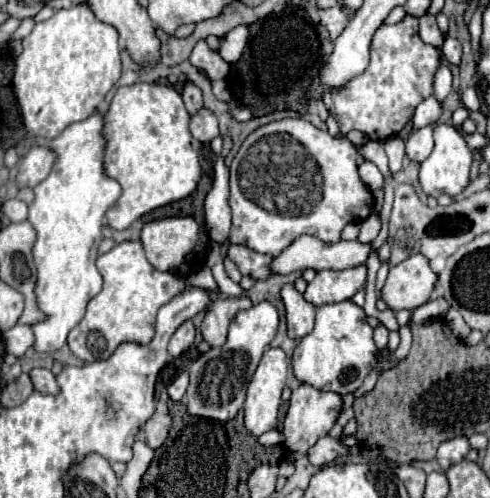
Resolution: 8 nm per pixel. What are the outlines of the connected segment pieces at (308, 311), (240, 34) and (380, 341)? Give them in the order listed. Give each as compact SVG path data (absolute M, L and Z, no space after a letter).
M284 285L282 301L286 307L286 323L288 323L288 337L302 339L314 327L314 305L308 303L294 285Z
M240 25L236 29L232 29L226 37L224 37L224 43L220 47L220 57L228 63L236 63L246 47L246 41L248 41L248 27L246 25Z
M382 324L376 327L374 330L374 342L379 352L381 352L387 345L389 330Z

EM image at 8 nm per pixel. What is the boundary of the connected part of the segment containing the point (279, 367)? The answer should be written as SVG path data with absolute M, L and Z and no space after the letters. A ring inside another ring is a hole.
M266 349L246 393L246 429L252 435L262 435L276 427L282 389L286 387L288 359L282 349Z

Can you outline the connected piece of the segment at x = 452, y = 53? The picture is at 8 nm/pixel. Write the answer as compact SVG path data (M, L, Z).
M446 37L444 45L442 45L442 51L444 51L444 57L448 63L452 65L460 65L460 59L462 59L462 45L458 39L452 39L452 37Z

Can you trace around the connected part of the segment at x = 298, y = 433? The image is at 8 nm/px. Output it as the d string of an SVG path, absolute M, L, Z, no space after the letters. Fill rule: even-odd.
M302 383L298 389L292 391L292 397L290 397L290 407L288 407L288 413L284 419L284 427L282 427L282 433L286 435L284 445L292 451L308 453L308 449L320 437L328 435L328 431L336 423L340 411L342 411L342 395L330 393L330 391L320 391L320 389L314 389L312 385Z

